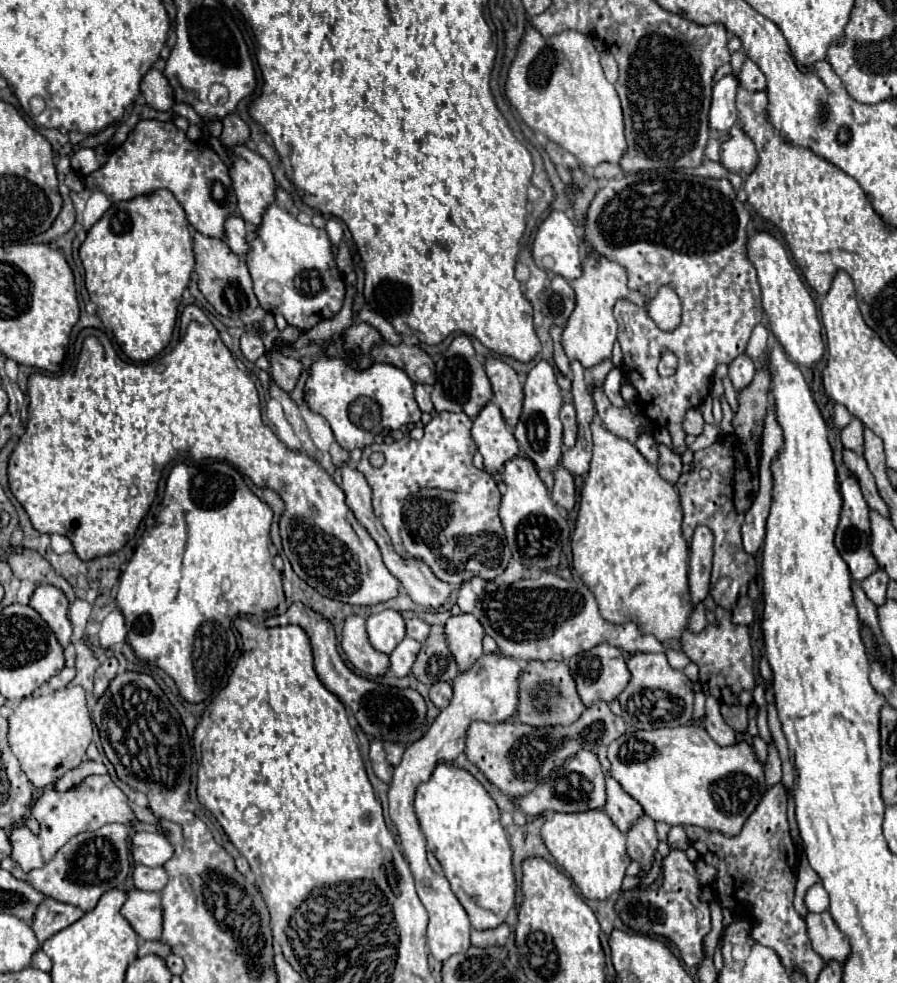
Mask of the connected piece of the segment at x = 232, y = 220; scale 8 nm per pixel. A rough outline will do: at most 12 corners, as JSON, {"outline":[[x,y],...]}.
{"outline":[[241,217],[225,221],[225,243],[237,255],[249,253],[245,221]]}

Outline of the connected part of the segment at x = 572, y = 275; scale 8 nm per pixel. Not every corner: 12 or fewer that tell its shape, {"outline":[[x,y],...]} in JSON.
{"outline":[[551,211],[535,235],[539,269],[581,277],[575,223]]}

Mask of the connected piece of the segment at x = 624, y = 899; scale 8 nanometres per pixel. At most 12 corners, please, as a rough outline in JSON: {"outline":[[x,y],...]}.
{"outline":[[685,851],[663,859],[657,891],[629,889],[615,911],[669,937],[687,967],[705,959],[709,903]]}

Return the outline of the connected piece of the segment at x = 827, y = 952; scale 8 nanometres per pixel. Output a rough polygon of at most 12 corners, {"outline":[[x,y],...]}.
{"outline":[[807,913],[813,949],[825,963],[849,957],[849,939],[829,913]]}

